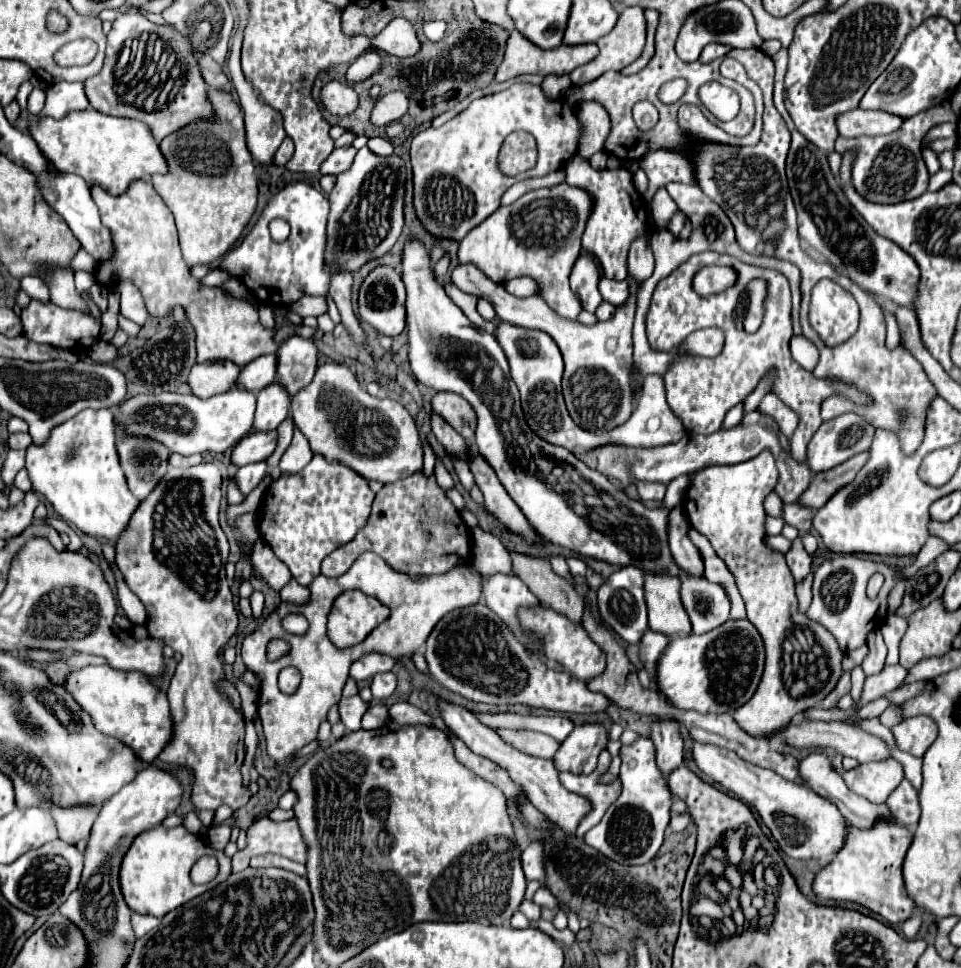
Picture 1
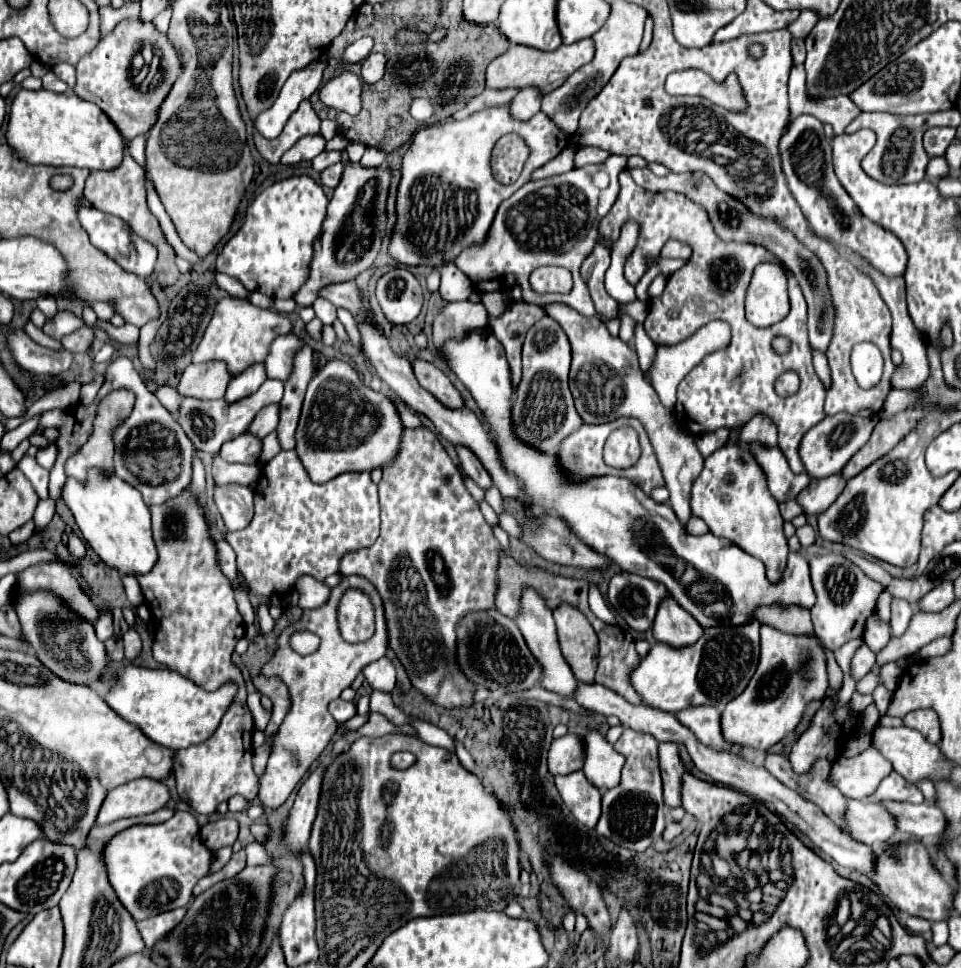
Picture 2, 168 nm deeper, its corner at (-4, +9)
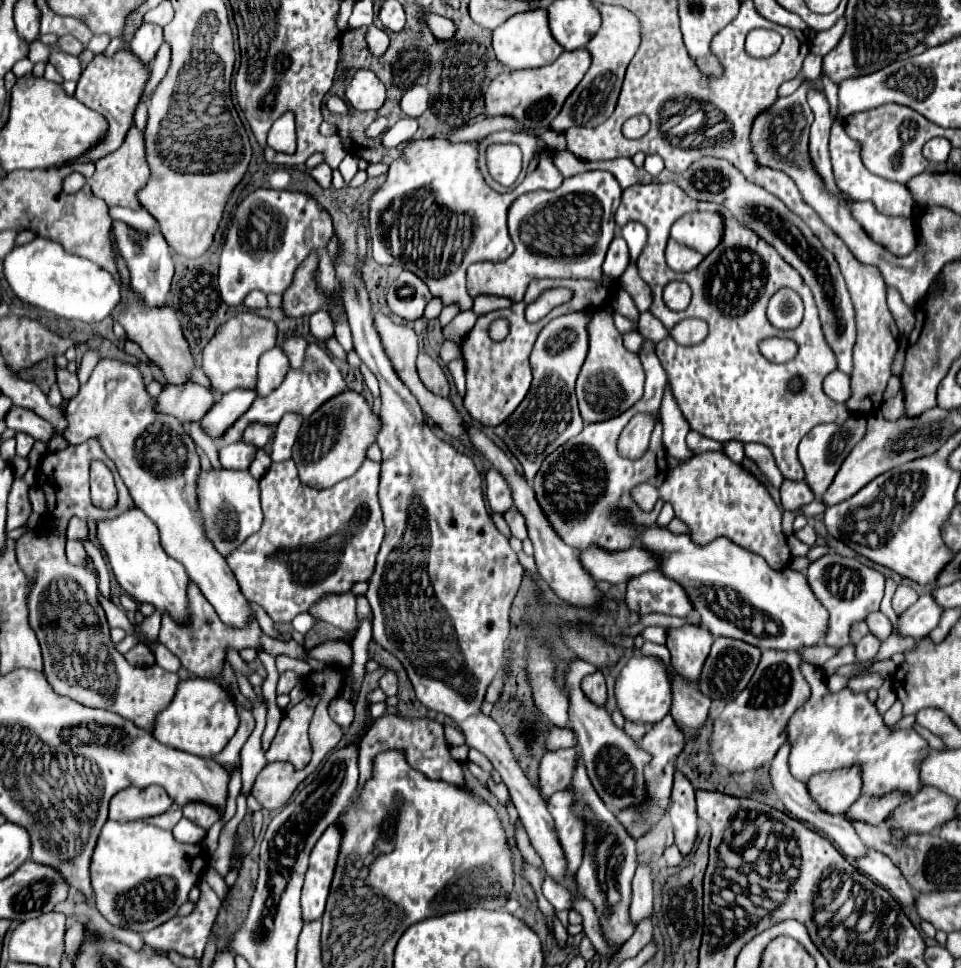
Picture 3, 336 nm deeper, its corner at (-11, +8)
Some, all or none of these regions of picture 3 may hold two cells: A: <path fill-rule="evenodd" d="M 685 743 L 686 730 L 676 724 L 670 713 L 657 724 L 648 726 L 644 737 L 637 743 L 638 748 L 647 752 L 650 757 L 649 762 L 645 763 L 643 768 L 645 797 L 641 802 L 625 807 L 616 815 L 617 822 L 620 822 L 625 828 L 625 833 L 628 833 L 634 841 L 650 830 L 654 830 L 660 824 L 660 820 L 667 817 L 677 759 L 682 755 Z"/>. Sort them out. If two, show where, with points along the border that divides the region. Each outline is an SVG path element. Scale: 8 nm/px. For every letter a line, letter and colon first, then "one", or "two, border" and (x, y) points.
A: one

